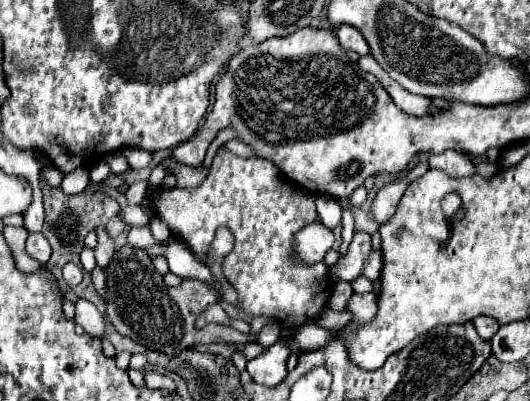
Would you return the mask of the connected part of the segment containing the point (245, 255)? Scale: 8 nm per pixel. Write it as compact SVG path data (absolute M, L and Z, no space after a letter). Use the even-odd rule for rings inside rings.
M221 146L221 148L217 150L215 158L213 158L213 164L211 164L211 168L209 168L209 174L207 174L207 178L205 178L205 182L203 182L201 186L197 186L197 188L153 188L153 190L151 190L151 210L155 212L155 216L157 216L159 220L163 220L163 222L169 226L171 234L175 234L177 238L181 238L181 240L185 242L185 246L191 250L191 254L197 254L199 258L201 258L201 254L207 254L207 252L209 252L209 246L211 246L211 242L213 242L213 238L215 238L215 230L221 228L221 226L229 228L231 234L235 236L235 246L233 246L233 250L223 258L223 266L221 266L221 268L223 268L223 276L225 276L225 278L233 284L233 288L239 292L241 310L247 312L247 314L251 314L251 316L271 316L271 318L275 318L275 320L279 320L281 324L289 326L289 328L299 328L301 324L311 322L311 320L325 308L325 302L327 302L331 288L333 287L332 282L330 285L329 278L325 278L325 276L327 276L327 266L325 266L325 264L301 264L299 258L295 256L295 250L293 250L293 246L295 246L295 232L299 232L303 226L311 224L311 222L317 218L315 198L316 196L305 187L295 186L273 162L269 162L269 160L265 160L265 158L251 158L251 160L245 160L245 158L239 158L239 156L231 154L229 150L225 150L225 146ZM319 279L322 280L320 284L316 282Z

